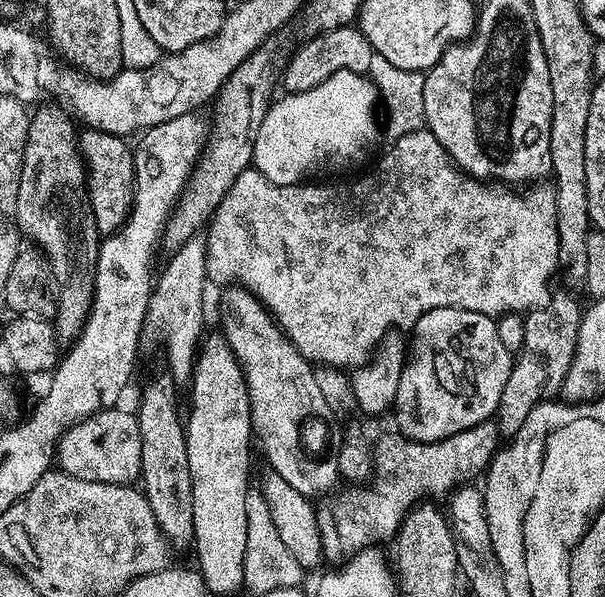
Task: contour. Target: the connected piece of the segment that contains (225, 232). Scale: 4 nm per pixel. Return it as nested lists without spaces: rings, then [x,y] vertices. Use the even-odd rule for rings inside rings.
[[[421,128],[421,129],[419,129],[419,130],[416,130],[416,131],[412,131],[412,132],[408,132],[408,134],[407,134],[407,135],[406,135],[406,136],[404,136],[404,137],[403,137],[403,138],[400,138],[400,139],[396,139],[396,140],[394,140],[394,141],[393,141],[393,142],[392,142],[392,145],[391,145],[391,146],[390,146],[390,147],[392,147],[392,148],[391,148],[391,150],[390,150],[390,151],[388,151],[388,152],[387,152],[387,154],[386,154],[386,155],[384,155],[384,156],[383,156],[383,158],[382,158],[382,159],[380,159],[380,160],[379,160],[379,162],[378,162],[378,167],[376,167],[376,168],[375,168],[375,170],[374,170],[374,171],[372,171],[372,172],[371,172],[371,174],[366,174],[366,175],[364,175],[364,176],[363,176],[363,178],[358,178],[358,179],[356,179],[356,180],[355,180],[355,182],[338,182],[338,183],[336,183],[336,184],[335,184],[335,186],[310,186],[310,185],[314,185],[314,184],[299,184],[299,185],[296,185],[296,186],[281,186],[281,185],[280,185],[280,184],[272,184],[272,180],[268,180],[268,179],[267,179],[267,178],[266,178],[266,177],[265,177],[265,176],[264,176],[264,175],[262,175],[262,174],[261,174],[261,173],[260,173],[260,171],[258,171],[258,170],[256,170],[256,169],[253,169],[253,168],[251,168],[251,169],[249,169],[249,170],[245,170],[245,171],[244,171],[244,172],[240,172],[240,176],[236,176],[236,180],[235,180],[235,181],[234,181],[234,183],[233,183],[233,184],[232,184],[232,188],[231,188],[231,189],[230,189],[230,190],[229,190],[229,191],[228,191],[228,192],[227,192],[227,194],[226,194],[226,195],[225,195],[225,196],[224,196],[224,200],[220,200],[220,204],[219,204],[219,205],[218,205],[218,207],[217,207],[217,208],[216,208],[216,209],[215,209],[215,210],[214,210],[214,213],[213,213],[213,215],[212,215],[212,217],[211,217],[211,218],[210,218],[210,220],[209,220],[209,222],[208,222],[208,225],[207,225],[207,226],[206,226],[206,227],[205,227],[205,230],[204,230],[204,237],[205,237],[205,239],[206,239],[206,276],[207,276],[207,279],[209,279],[209,281],[210,281],[210,282],[211,282],[211,283],[214,283],[214,282],[219,282],[219,284],[220,284],[220,285],[222,285],[222,288],[226,288],[226,287],[229,287],[229,286],[230,286],[230,285],[231,285],[231,283],[234,283],[234,284],[237,284],[237,285],[238,285],[238,286],[239,286],[239,287],[241,287],[241,289],[244,289],[244,290],[249,290],[249,291],[250,291],[250,293],[251,293],[251,294],[255,294],[255,296],[256,296],[256,297],[257,297],[257,298],[258,298],[258,301],[259,301],[259,302],[261,302],[261,303],[262,303],[262,305],[263,305],[263,306],[265,306],[265,307],[266,307],[266,309],[267,309],[267,310],[269,310],[269,311],[270,311],[270,316],[271,316],[271,318],[273,318],[273,319],[274,319],[274,321],[275,321],[275,323],[276,323],[276,325],[277,325],[277,326],[278,326],[278,327],[279,327],[279,328],[280,328],[280,329],[281,329],[281,330],[283,330],[283,332],[285,332],[285,333],[286,333],[286,338],[287,338],[287,339],[288,339],[288,340],[289,340],[289,341],[290,341],[290,343],[292,343],[292,344],[293,344],[293,345],[294,345],[294,347],[295,347],[295,348],[296,348],[296,349],[297,349],[297,350],[299,350],[299,351],[300,351],[300,352],[301,352],[301,354],[302,354],[302,355],[303,355],[303,356],[304,356],[304,357],[305,357],[305,358],[306,358],[306,361],[307,361],[307,362],[309,362],[309,363],[311,363],[311,364],[319,364],[319,363],[318,363],[318,362],[323,362],[323,364],[324,364],[324,365],[326,365],[326,366],[350,366],[350,367],[349,367],[349,368],[357,368],[357,367],[359,367],[359,366],[365,366],[365,365],[367,365],[367,363],[369,363],[369,361],[370,361],[370,359],[371,359],[371,357],[372,357],[372,355],[373,355],[373,354],[374,354],[374,352],[375,352],[375,351],[376,351],[376,350],[377,350],[377,349],[378,349],[378,347],[379,347],[379,345],[380,345],[380,343],[381,343],[381,341],[382,341],[382,339],[383,339],[383,338],[385,338],[385,337],[386,337],[386,335],[387,335],[387,334],[389,334],[389,333],[391,333],[391,331],[393,331],[393,330],[394,330],[394,329],[395,329],[395,328],[402,328],[402,327],[398,327],[398,326],[406,326],[406,328],[410,328],[410,327],[413,327],[413,325],[414,325],[414,323],[415,323],[415,322],[417,322],[417,321],[418,321],[418,318],[419,318],[419,317],[420,317],[420,316],[424,316],[424,315],[425,315],[425,314],[427,314],[427,313],[428,313],[428,312],[432,312],[432,311],[433,311],[433,310],[435,310],[435,309],[436,309],[436,308],[460,308],[460,309],[461,309],[461,310],[467,310],[467,311],[468,311],[468,312],[480,312],[480,313],[481,313],[481,314],[488,314],[488,315],[491,315],[491,316],[497,316],[497,315],[500,315],[500,314],[520,314],[520,315],[525,315],[525,314],[526,314],[526,313],[527,313],[527,312],[529,312],[529,311],[531,311],[531,310],[539,310],[539,309],[540,309],[540,307],[541,307],[541,306],[547,306],[547,304],[548,304],[548,303],[550,303],[550,300],[551,300],[551,297],[552,297],[552,289],[551,289],[551,290],[550,290],[550,277],[552,277],[552,276],[553,276],[553,274],[554,274],[554,269],[556,269],[556,268],[557,268],[557,266],[558,266],[558,269],[559,269],[559,266],[560,266],[560,255],[559,255],[559,252],[558,252],[558,229],[557,229],[557,228],[556,228],[556,192],[555,192],[555,191],[554,191],[554,188],[553,188],[553,185],[550,185],[550,184],[534,184],[534,185],[531,185],[531,186],[530,186],[530,187],[529,187],[529,189],[527,189],[527,190],[530,190],[530,191],[528,191],[528,192],[527,192],[527,194],[526,194],[526,195],[522,195],[522,194],[517,194],[517,192],[516,192],[516,191],[514,191],[514,190],[517,190],[517,189],[514,189],[514,188],[511,188],[511,187],[510,187],[510,186],[509,186],[509,185],[506,185],[506,184],[487,184],[487,183],[486,183],[486,182],[485,182],[485,181],[482,181],[482,180],[479,180],[479,179],[476,179],[476,178],[471,178],[471,177],[470,177],[470,175],[468,175],[468,174],[465,174],[465,173],[464,173],[464,171],[462,171],[462,170],[460,170],[460,169],[458,169],[458,167],[457,167],[457,166],[455,166],[455,165],[454,165],[454,162],[453,162],[453,161],[452,161],[452,159],[451,159],[451,158],[450,158],[450,157],[448,157],[448,156],[447,156],[447,155],[446,155],[446,153],[445,153],[445,152],[444,152],[444,148],[443,148],[443,147],[442,147],[442,145],[441,145],[441,144],[440,144],[440,140],[436,140],[436,136],[432,136],[432,132],[431,132],[431,131],[430,131],[430,130],[427,130],[427,129],[425,129],[425,128]]]

